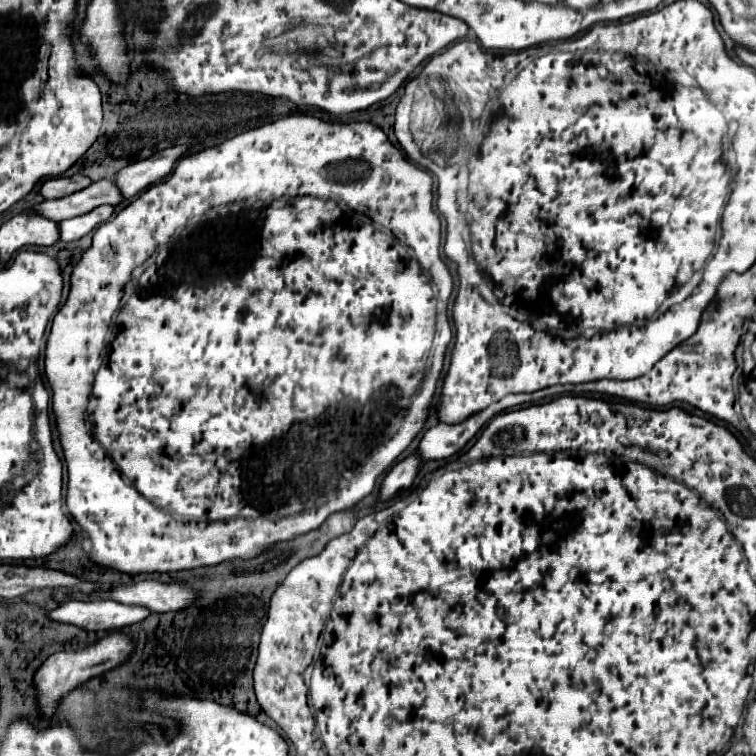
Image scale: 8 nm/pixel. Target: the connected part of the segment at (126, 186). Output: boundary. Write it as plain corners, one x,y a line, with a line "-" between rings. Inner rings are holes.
169,147
169,149
163,149
143,161
135,161
135,163
129,163
127,167
123,167
113,177
113,183
117,185
121,197
131,199
137,193
141,193
143,189
147,189
149,185
167,177
173,169
173,163
185,151
187,151
187,147

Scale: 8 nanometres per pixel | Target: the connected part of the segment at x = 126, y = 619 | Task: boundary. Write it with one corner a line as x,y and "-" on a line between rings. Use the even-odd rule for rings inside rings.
69,601
47,613
49,621
75,625
87,631
109,631
143,621
149,615
147,609
121,605
117,601

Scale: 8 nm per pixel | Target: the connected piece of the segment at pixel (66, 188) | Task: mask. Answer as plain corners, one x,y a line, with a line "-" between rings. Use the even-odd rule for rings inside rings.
73,175
73,177
53,177
53,179
47,179
43,185
41,185
41,195
43,199
59,199
59,197
65,197
65,195
71,195
75,191
81,191
85,189
87,185
91,185
91,179
85,177
85,175

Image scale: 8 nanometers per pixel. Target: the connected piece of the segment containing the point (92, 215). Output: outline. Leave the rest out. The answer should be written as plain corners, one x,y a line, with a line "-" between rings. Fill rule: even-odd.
101,205
101,207
97,207
85,215
79,215
79,217
67,219
67,221
59,221
57,223
59,241
65,241
65,243
77,241
83,235
87,235
89,231
93,231
97,225
111,219
111,215
113,215
113,205

